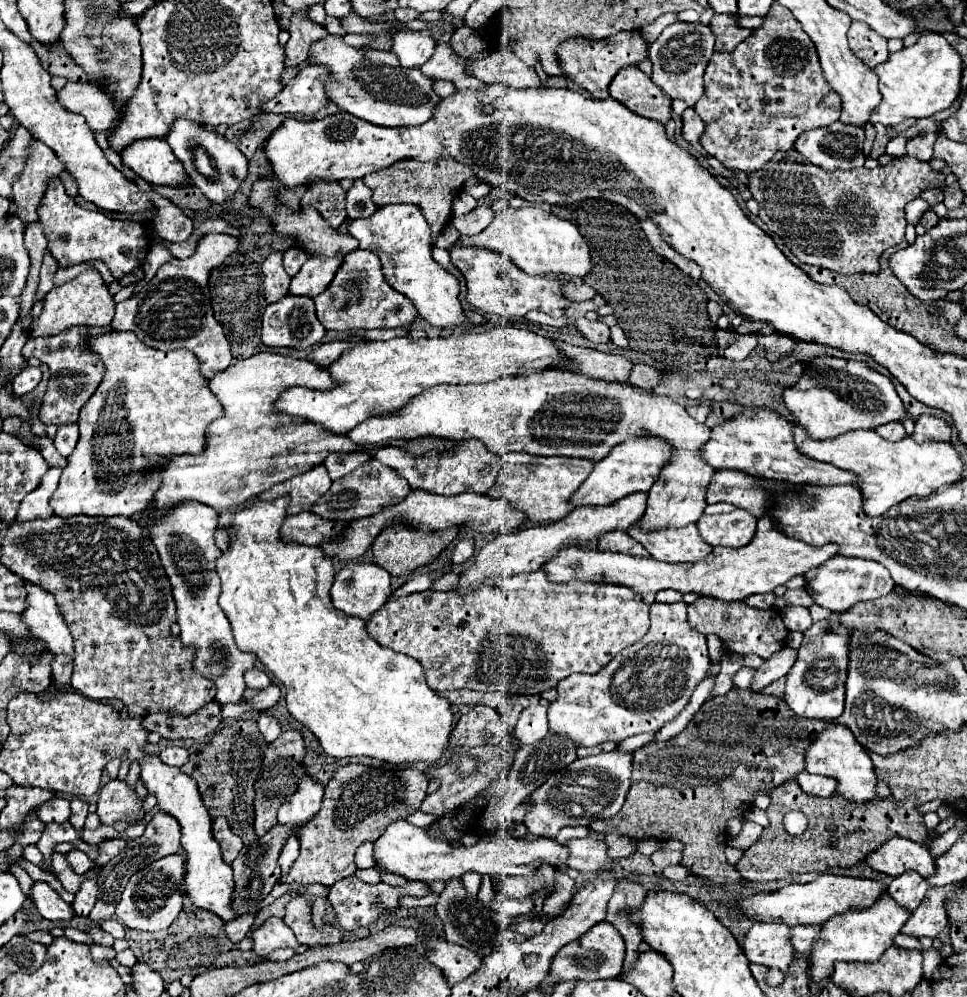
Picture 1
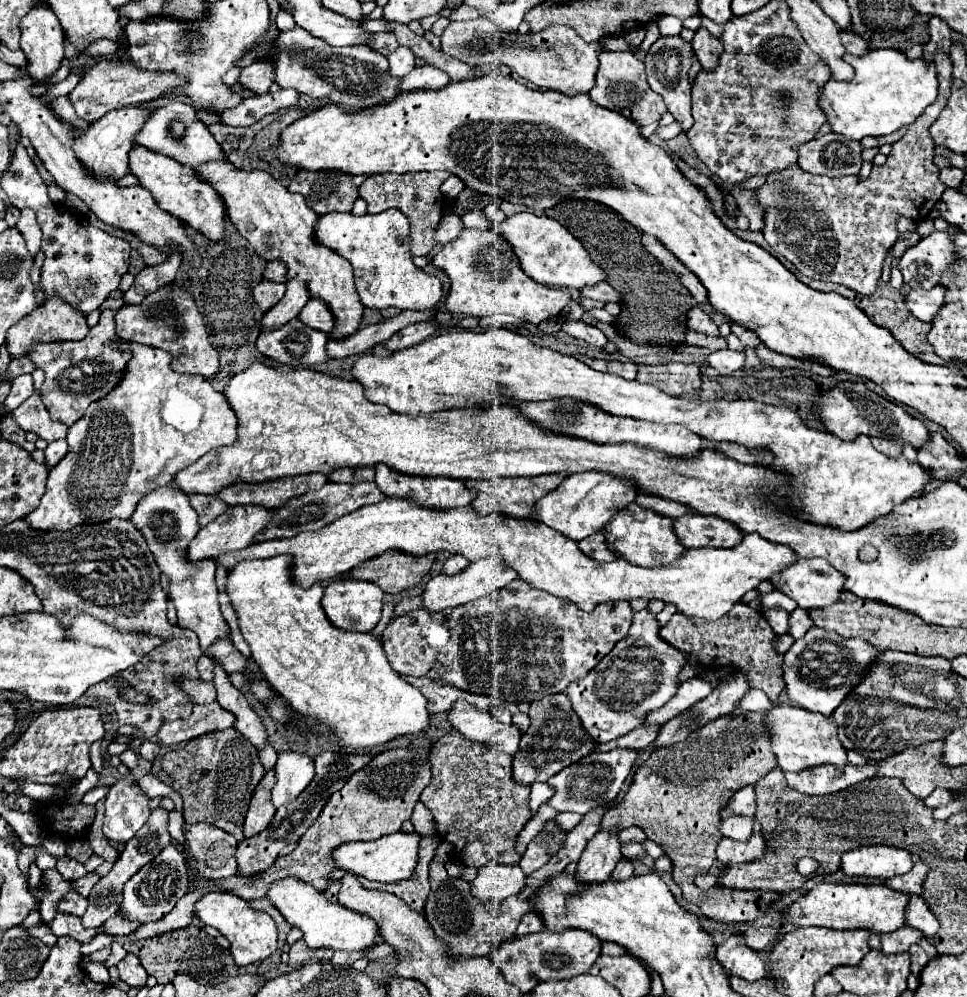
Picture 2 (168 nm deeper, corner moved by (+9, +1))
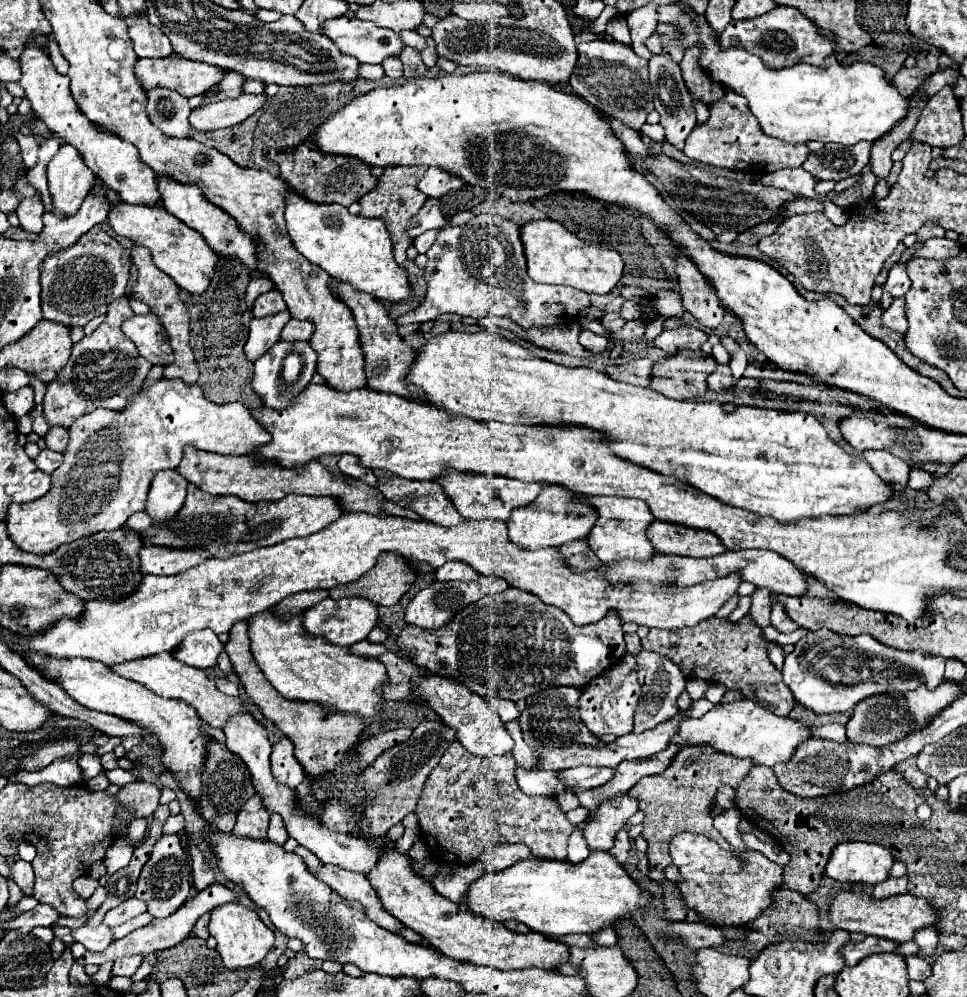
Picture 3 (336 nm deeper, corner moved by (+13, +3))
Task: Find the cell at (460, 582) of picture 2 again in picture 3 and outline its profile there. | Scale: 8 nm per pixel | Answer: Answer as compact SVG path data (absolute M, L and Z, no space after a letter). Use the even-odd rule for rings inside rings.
M480 575L476 581L468 581L468 583L460 583L460 581L440 583L440 581L434 581L426 589L418 591L416 597L410 601L410 605L406 607L406 623L418 625L422 629L438 629L440 625L450 621L452 615L456 615L456 611L460 611L464 605L468 605L472 601L478 601L484 595L502 593L506 587L508 587L508 583L502 577L492 577L492 575Z

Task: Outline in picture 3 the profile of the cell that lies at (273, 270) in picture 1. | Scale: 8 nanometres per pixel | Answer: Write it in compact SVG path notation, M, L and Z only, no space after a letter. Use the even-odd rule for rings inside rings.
M270 289L268 293L262 293L256 301L254 301L254 307L252 307L252 313L254 317L266 317L266 315L272 315L272 313L278 313L280 309L284 309L286 303L282 299L282 293L278 289Z

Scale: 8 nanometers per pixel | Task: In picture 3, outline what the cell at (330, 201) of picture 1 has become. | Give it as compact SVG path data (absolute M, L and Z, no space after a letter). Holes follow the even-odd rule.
M310 141L300 143L294 151L282 153L278 159L280 179L286 181L300 197L312 203L340 203L348 207L358 201L364 193L368 193L376 185L376 177L370 175L370 167L354 157L330 157L322 155Z

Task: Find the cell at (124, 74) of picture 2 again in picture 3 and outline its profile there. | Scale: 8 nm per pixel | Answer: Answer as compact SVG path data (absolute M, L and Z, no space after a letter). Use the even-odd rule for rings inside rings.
M180 55L164 59L138 59L134 75L144 91L164 87L184 97L206 93L212 85L224 79L224 69L200 61L188 61Z

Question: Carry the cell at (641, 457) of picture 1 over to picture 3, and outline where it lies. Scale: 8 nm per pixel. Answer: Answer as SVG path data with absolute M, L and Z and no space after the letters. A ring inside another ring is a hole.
M542 485L542 493L536 501L516 509L508 519L508 537L512 543L524 549L540 549L540 547L560 547L574 539L586 539L590 529L596 525L596 509L588 503L576 499L576 493L566 489L564 485Z

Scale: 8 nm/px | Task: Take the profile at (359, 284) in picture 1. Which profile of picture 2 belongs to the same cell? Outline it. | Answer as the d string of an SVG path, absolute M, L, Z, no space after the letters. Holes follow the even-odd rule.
M310 299L298 317L300 317L300 321L304 321L308 327L312 327L316 331L328 333L334 327L334 317L320 299Z

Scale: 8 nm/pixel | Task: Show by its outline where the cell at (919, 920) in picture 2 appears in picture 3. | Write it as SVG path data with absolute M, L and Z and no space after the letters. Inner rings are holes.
M922 927L922 929L916 929L914 941L916 941L918 947L920 947L920 955L928 957L928 955L934 955L934 951L936 951L938 933L936 933L934 927Z

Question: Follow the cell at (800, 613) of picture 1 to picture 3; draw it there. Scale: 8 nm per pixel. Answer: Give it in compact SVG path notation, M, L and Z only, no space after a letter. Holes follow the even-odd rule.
M756 589L752 595L752 607L750 607L750 615L754 617L754 621L764 629L770 625L770 591L768 589Z

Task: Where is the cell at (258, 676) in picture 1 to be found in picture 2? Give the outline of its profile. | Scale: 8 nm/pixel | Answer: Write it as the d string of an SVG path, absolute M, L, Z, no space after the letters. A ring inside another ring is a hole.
M220 639L220 643L212 643L212 649L208 649L208 657L214 657L220 667L224 667L226 673L234 673L246 671L246 657L242 657L242 653L228 641L228 639Z

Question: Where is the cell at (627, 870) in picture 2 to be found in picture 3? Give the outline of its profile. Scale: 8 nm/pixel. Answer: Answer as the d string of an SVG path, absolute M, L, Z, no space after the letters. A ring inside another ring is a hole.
M628 827L620 829L620 833L616 835L616 841L614 841L614 847L610 849L610 855L612 855L620 865L624 865L626 859L630 857L630 841L628 841L626 831L628 831Z

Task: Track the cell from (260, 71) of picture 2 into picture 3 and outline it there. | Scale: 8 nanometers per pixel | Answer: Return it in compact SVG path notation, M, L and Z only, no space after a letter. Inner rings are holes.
M228 71L228 73L226 73L226 77L222 79L222 83L220 83L218 93L212 97L212 101L242 95L242 93L244 93L244 91L242 91L242 85L244 85L244 77L242 77L242 75L238 75L238 73Z

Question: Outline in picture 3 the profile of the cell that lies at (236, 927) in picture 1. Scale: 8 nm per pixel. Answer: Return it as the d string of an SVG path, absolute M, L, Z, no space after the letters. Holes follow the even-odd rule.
M206 913L200 917L197 923L190 933L190 936L200 937L204 940L207 940L210 937L210 933L208 931L208 923L210 922L210 914Z

